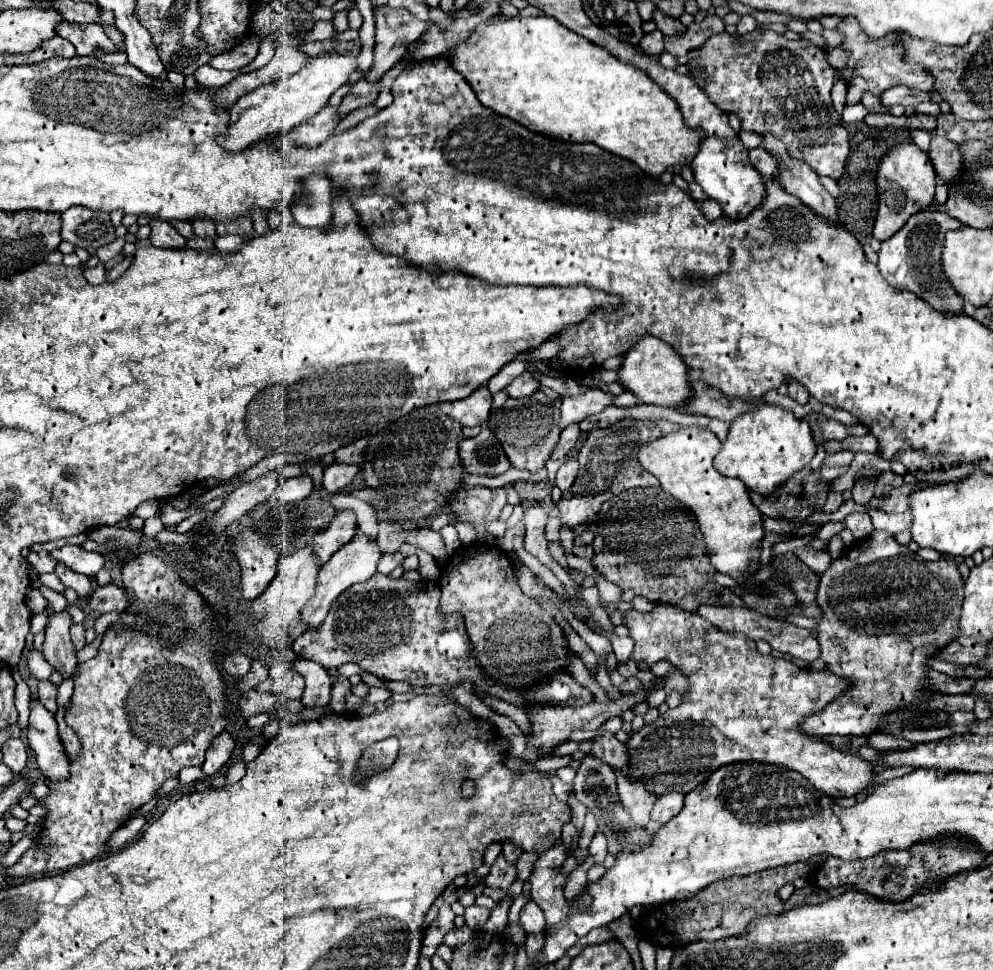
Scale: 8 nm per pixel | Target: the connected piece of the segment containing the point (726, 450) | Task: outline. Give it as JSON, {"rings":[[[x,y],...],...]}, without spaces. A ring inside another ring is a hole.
{"rings":[[[763,403],[731,423],[729,437],[715,457],[715,469],[725,477],[741,479],[749,491],[771,495],[787,477],[809,465],[815,453],[817,445],[813,445],[813,435],[805,419],[797,419],[779,405]]]}

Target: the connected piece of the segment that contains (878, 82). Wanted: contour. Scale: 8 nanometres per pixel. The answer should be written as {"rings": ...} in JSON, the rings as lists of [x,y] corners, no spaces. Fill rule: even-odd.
{"rings":[[[847,17],[839,25],[839,31],[845,35],[845,41],[841,43],[841,47],[849,51],[847,63],[853,69],[849,91],[847,91],[849,105],[859,103],[865,91],[869,91],[873,95],[881,95],[885,89],[891,89],[895,85],[907,85],[907,87],[923,89],[923,91],[933,89],[933,75],[923,65],[911,65],[905,61],[905,49],[897,35],[889,35],[885,39],[871,39],[861,31],[861,27],[857,25],[857,21],[853,17]],[[849,21],[853,21],[853,23],[849,23]]]}

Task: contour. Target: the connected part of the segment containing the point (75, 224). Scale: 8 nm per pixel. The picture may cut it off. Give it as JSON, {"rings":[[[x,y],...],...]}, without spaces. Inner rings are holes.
{"rings":[[[73,207],[61,213],[61,221],[63,221],[61,229],[63,241],[83,247],[89,253],[115,241],[115,229],[111,225],[109,213],[105,211]]]}

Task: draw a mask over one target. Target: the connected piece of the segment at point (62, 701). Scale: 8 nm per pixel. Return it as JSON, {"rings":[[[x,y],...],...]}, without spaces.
{"rings":[[[65,679],[59,687],[57,687],[57,705],[67,711],[67,707],[71,705],[71,693],[73,693],[73,679]]]}

